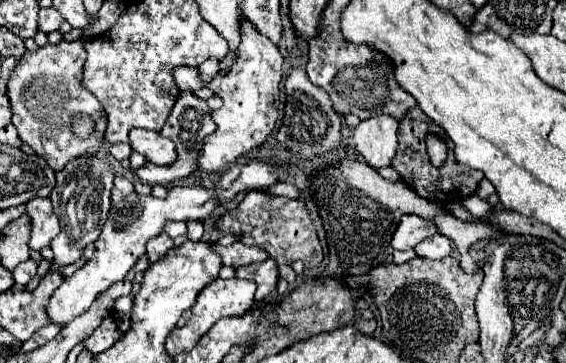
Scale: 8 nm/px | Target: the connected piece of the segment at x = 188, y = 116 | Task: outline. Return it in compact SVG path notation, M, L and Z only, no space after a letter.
M182 91L170 117L164 123L164 129L172 129L172 135L178 135L178 159L166 167L158 167L154 163L146 163L144 167L140 167L136 171L138 179L148 185L156 185L156 183L168 185L168 183L174 183L174 181L180 181L180 179L186 179L188 175L192 175L196 171L200 147L204 145L204 139L216 131L216 123L212 121L212 109L208 107L208 103L204 99L198 99L192 91Z

